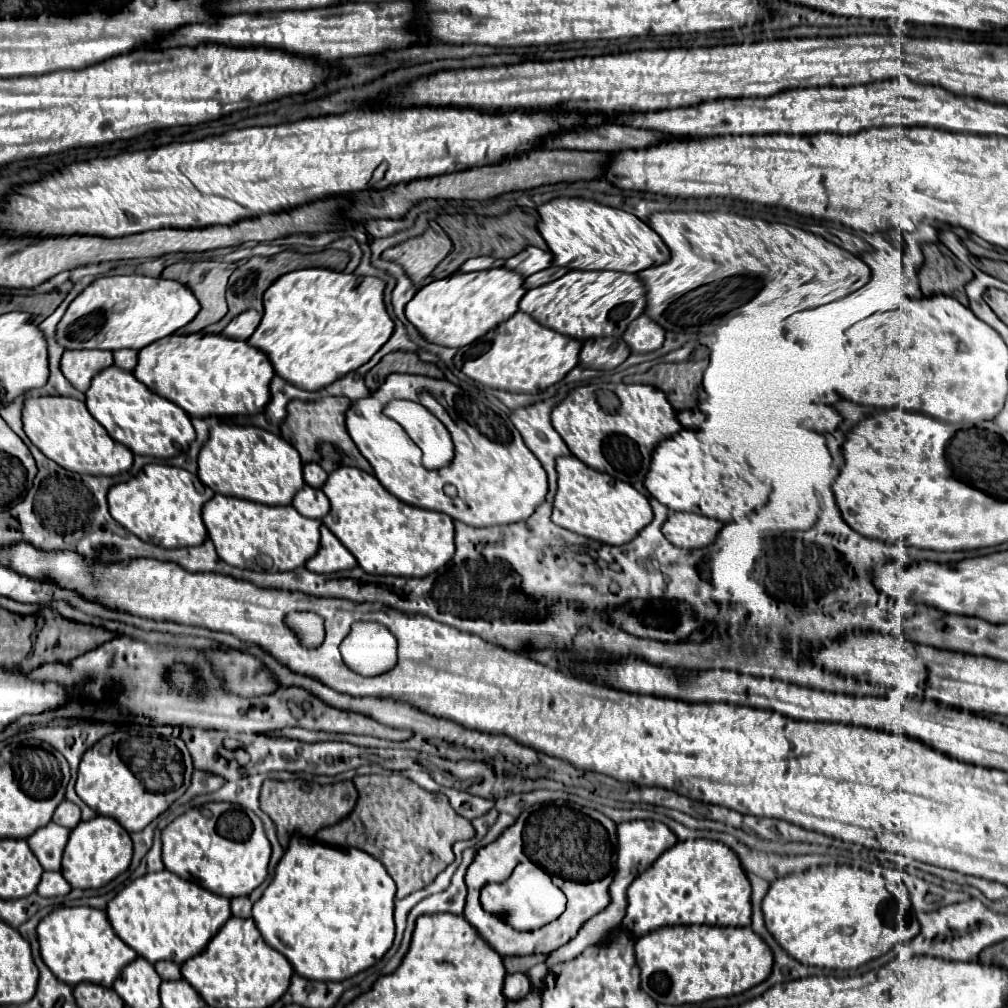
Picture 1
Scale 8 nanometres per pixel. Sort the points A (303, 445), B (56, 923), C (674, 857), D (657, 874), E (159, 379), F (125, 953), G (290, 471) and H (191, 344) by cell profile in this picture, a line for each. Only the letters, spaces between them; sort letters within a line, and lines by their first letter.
A
B F
C D
E H
G

